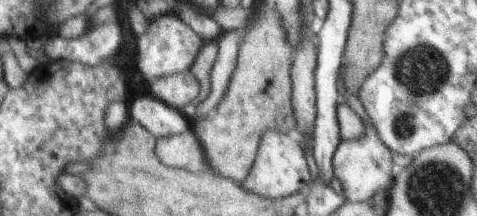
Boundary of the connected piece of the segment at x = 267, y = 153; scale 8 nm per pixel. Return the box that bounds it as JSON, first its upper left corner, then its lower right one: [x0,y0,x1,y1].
[241,131,311,199]

